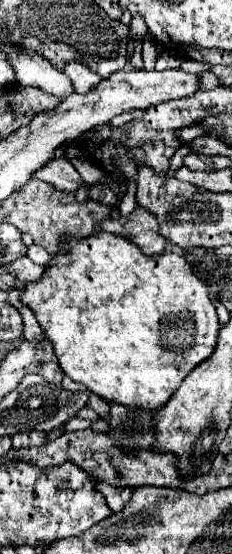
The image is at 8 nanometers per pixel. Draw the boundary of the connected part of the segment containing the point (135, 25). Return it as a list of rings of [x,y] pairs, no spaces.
[[[134,17],[130,22],[130,33],[131,40],[141,39],[145,37],[148,28],[141,17]]]

